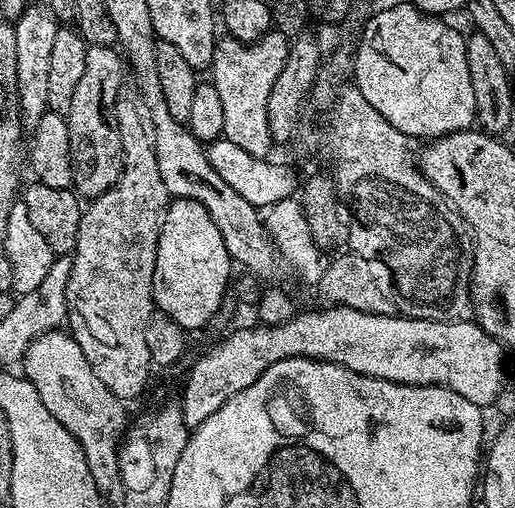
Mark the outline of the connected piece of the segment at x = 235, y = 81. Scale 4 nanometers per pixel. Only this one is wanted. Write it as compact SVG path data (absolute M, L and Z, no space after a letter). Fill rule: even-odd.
M277 31L265 33L258 41L249 43L229 35L223 38L214 46L212 66L212 80L224 107L222 137L248 151L248 155L269 158L270 148L275 144L270 130L272 85L280 71L284 71L284 63L288 63L291 38Z

